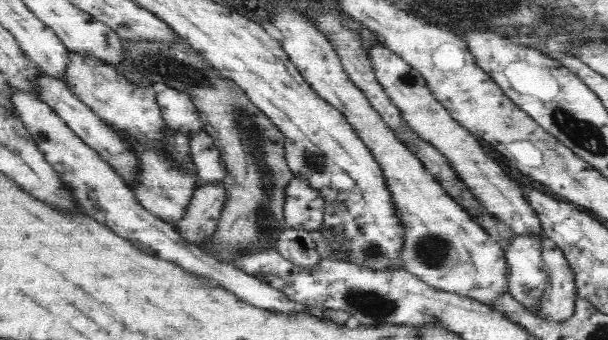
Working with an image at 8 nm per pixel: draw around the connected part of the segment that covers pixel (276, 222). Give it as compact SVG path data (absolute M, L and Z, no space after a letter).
M179 36L171 45L165 45L159 41L131 43L129 39L121 40L124 47L121 63L125 67L131 65L131 69L135 73L141 73L147 81L187 93L190 102L195 105L195 110L199 112L203 129L214 138L216 147L221 151L227 171L223 181L227 198L217 230L214 232L214 248L220 252L218 256L217 251L214 252L216 259L231 264L229 252L233 253L235 250L243 250L243 248L255 250L255 246L256 248L275 248L275 240L277 240L279 232L288 227L284 215L285 190L294 176L286 161L286 138L283 132L251 102L237 83L223 77L217 69L209 65L205 57Z

